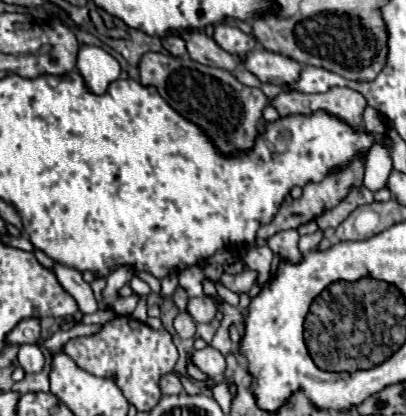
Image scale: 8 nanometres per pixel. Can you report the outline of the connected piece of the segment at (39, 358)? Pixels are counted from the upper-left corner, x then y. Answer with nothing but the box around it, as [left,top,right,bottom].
[18,344,44,372]

